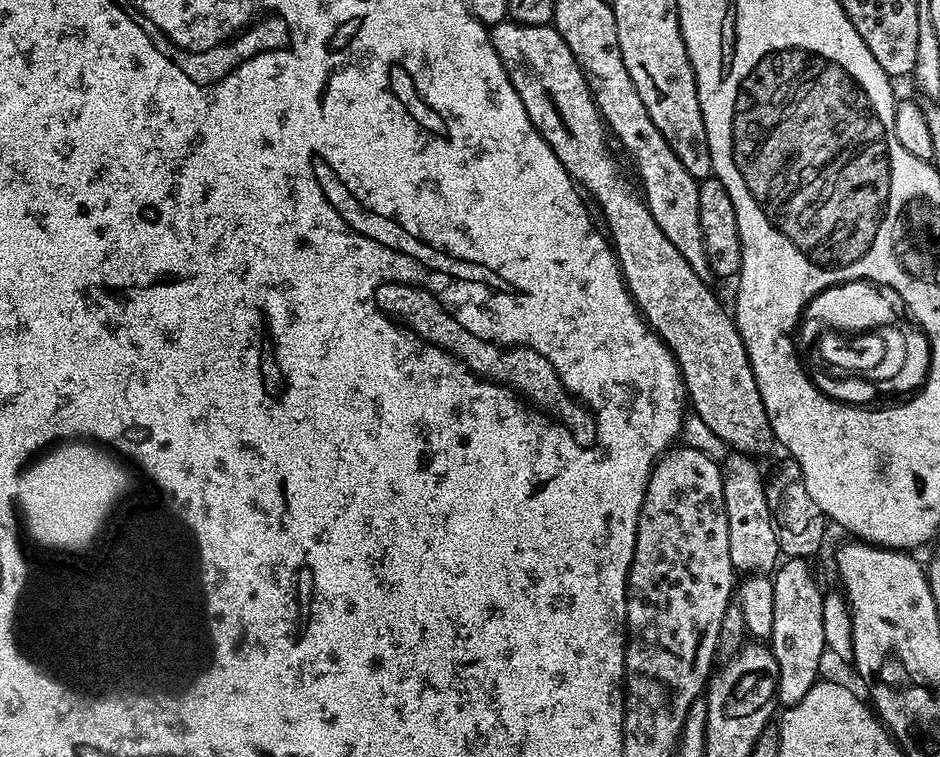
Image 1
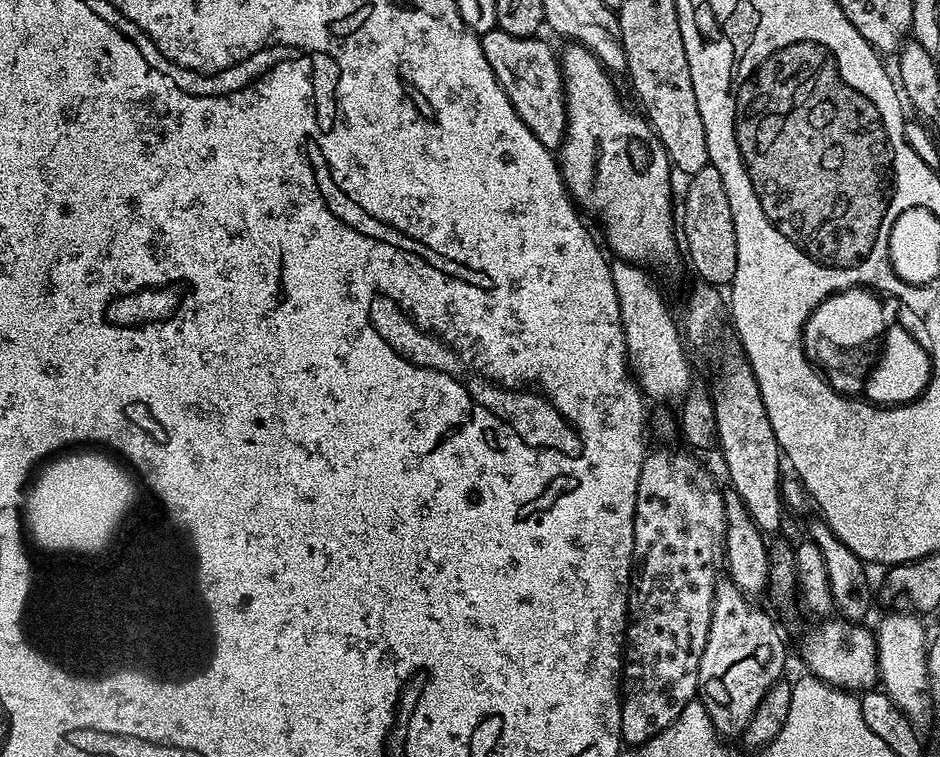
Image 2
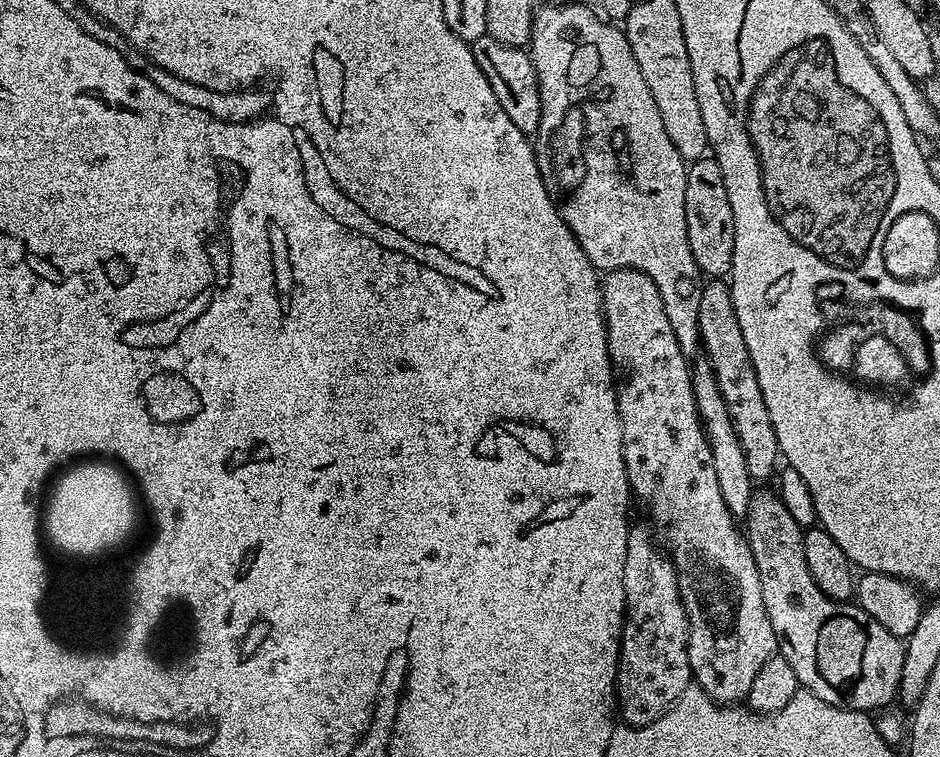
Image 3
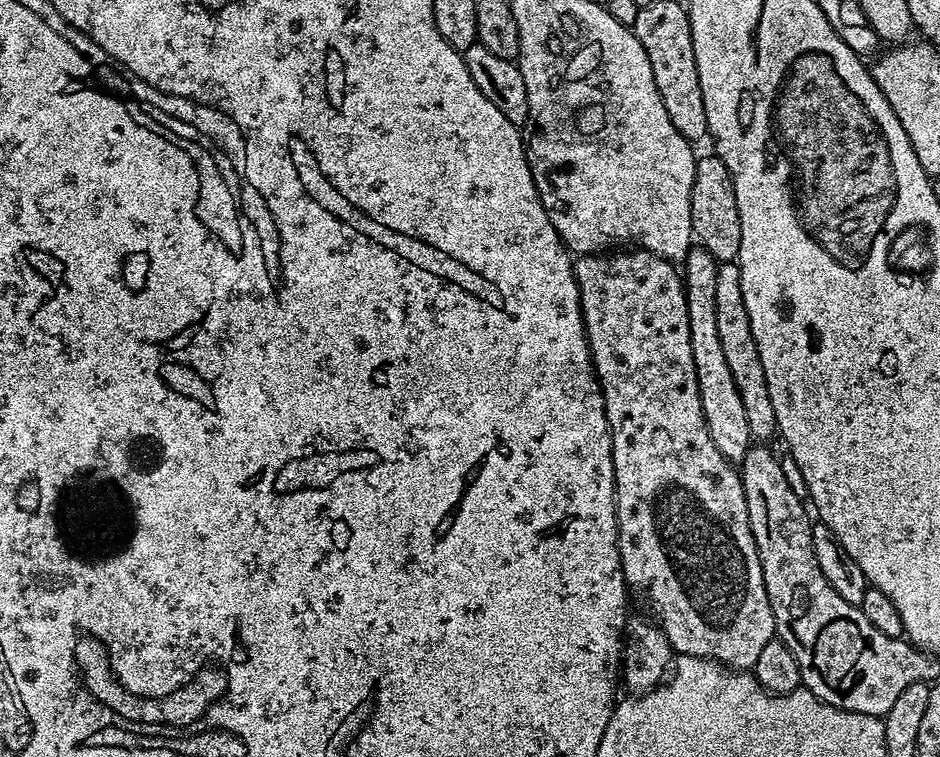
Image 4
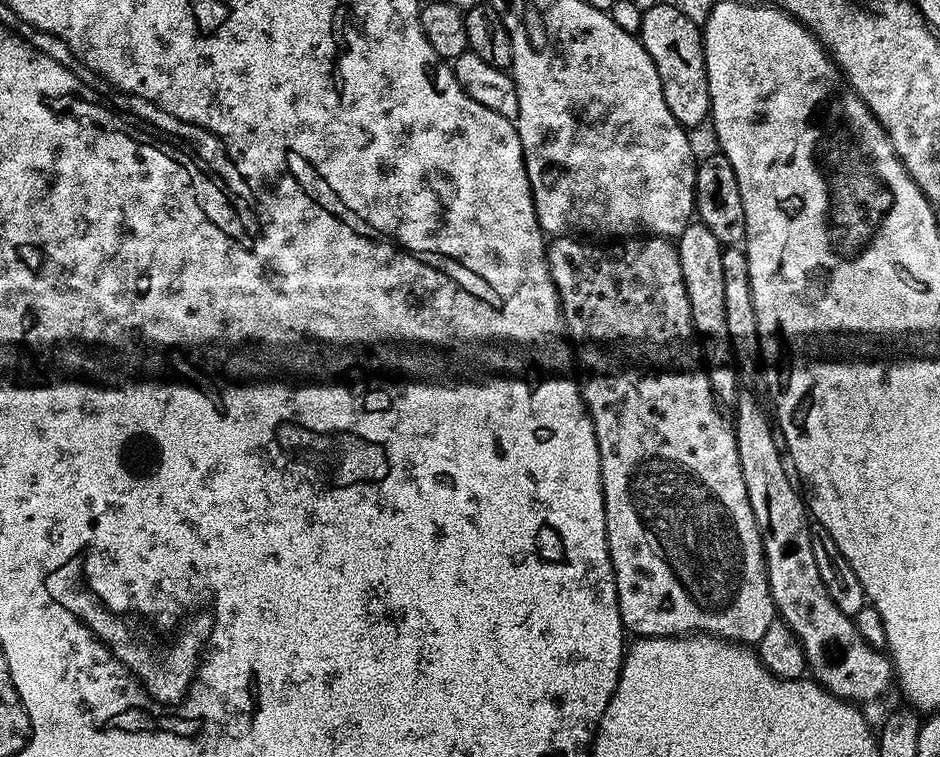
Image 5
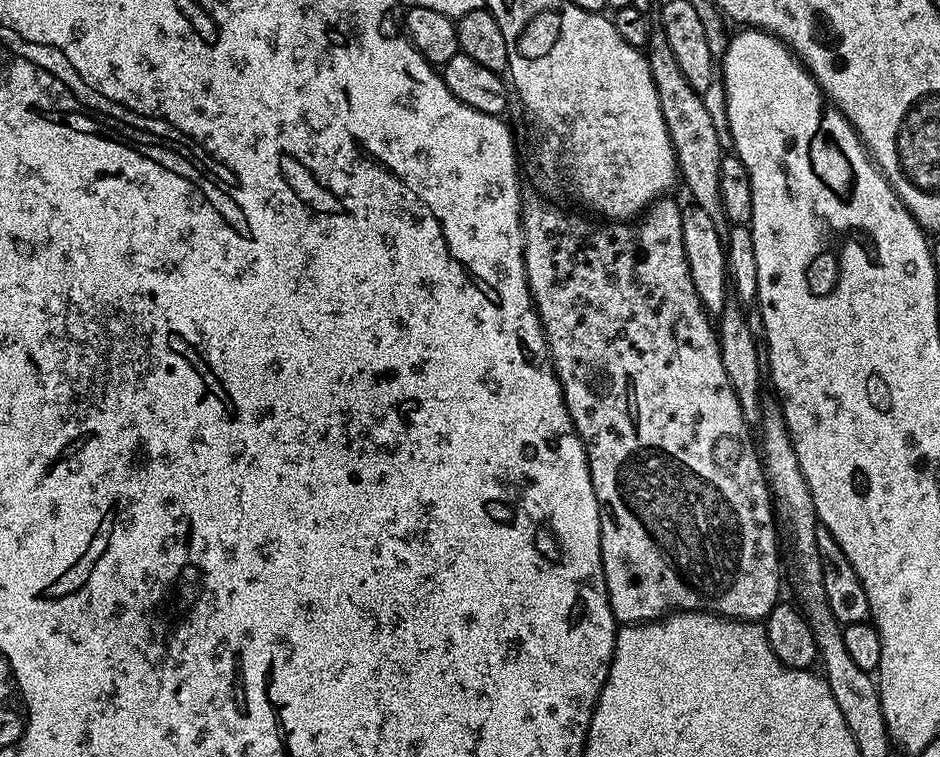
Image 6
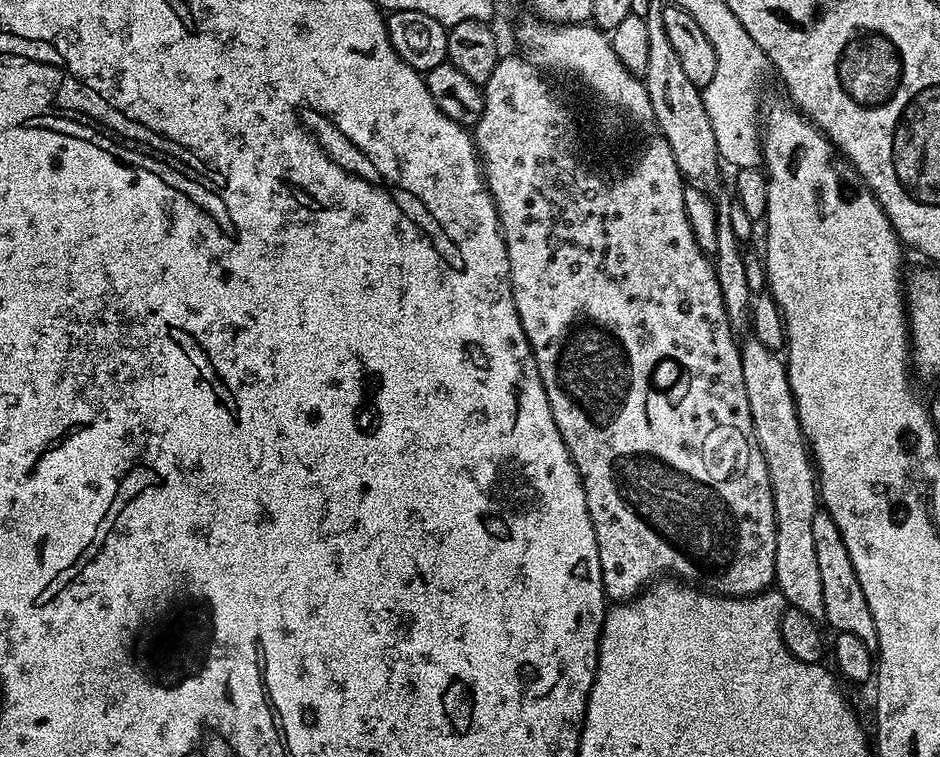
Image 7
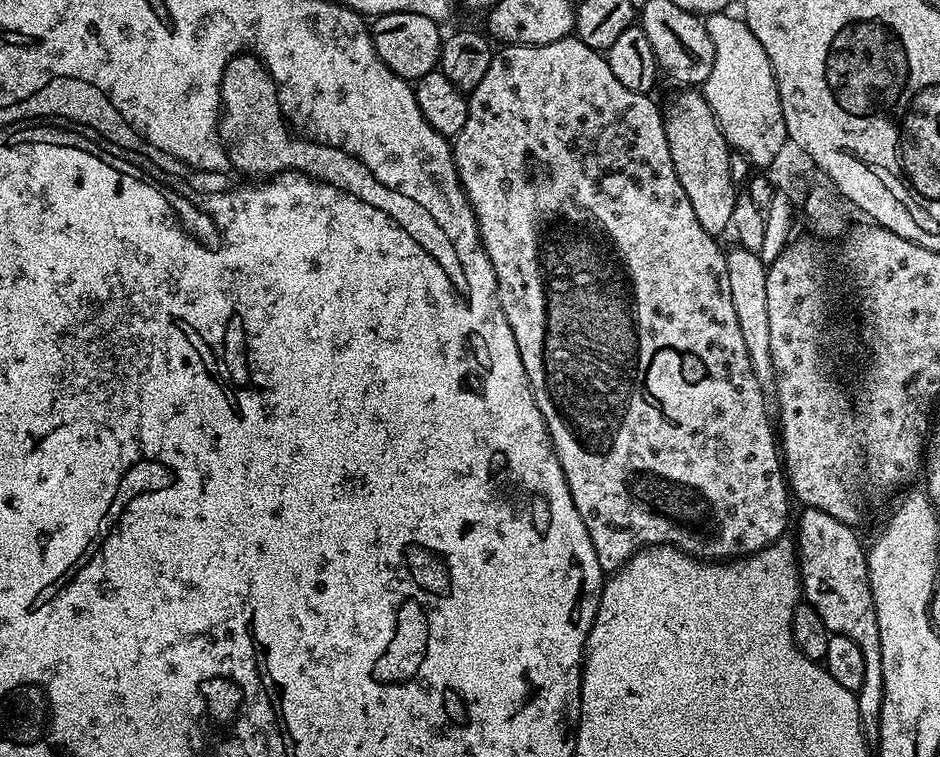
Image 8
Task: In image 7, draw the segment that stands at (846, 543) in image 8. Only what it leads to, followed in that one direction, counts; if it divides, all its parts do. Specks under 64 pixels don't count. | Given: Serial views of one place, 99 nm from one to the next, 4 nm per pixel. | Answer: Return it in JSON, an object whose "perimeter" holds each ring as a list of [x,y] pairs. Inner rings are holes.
{"perimeter":[[[818,510],[814,514],[814,551],[818,554],[818,571],[822,574],[822,598],[824,599],[824,620],[837,633],[845,632],[860,638],[868,648],[876,648],[876,631],[874,618],[870,614],[870,606],[866,606],[866,594],[862,594],[862,585],[858,582],[858,574],[854,574],[854,562],[850,562],[850,554],[846,554],[846,542],[842,542],[842,534],[838,526],[834,526],[834,518],[829,512]]]}

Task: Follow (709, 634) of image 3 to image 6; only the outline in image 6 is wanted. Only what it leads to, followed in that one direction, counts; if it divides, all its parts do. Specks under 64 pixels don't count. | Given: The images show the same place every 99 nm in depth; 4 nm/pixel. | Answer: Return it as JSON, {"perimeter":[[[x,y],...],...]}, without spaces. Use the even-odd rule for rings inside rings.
{"perimeter":[[[532,196],[523,201],[522,219],[524,222],[524,269],[528,279],[528,289],[532,291],[532,303],[536,306],[536,314],[540,317],[540,324],[544,327],[544,337],[548,343],[548,355],[552,357],[552,368],[560,379],[564,404],[568,407],[568,413],[580,441],[584,443],[586,458],[590,466],[590,482],[594,486],[594,498],[598,498],[598,518],[600,519],[600,553],[602,554],[602,566],[604,567],[604,581],[608,591],[610,610],[614,614],[617,625],[647,624],[659,620],[661,616],[669,615],[673,610],[677,612],[711,612],[714,616],[727,616],[729,620],[746,620],[749,622],[763,621],[765,616],[775,604],[781,603],[780,596],[780,544],[776,541],[776,528],[778,532],[778,520],[774,515],[774,501],[768,487],[762,465],[761,455],[754,445],[754,436],[750,433],[750,426],[742,414],[742,406],[738,402],[738,394],[734,386],[730,386],[730,378],[726,378],[726,370],[722,366],[722,354],[720,353],[720,338],[713,321],[710,319],[704,307],[700,305],[698,290],[694,290],[694,282],[691,281],[690,266],[687,265],[686,251],[682,242],[682,214],[681,205],[676,205],[672,198],[661,198],[647,209],[639,217],[640,225],[636,228],[636,236],[603,236],[596,232],[593,236],[576,236],[576,224],[568,216],[560,216],[556,208],[548,208],[548,204],[540,196]]]}

